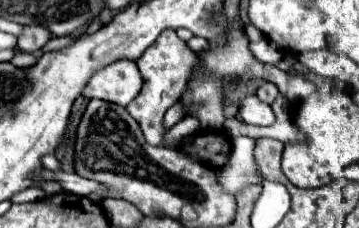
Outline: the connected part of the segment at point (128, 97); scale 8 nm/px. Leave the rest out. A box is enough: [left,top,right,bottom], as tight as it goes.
[84,61,142,107]

